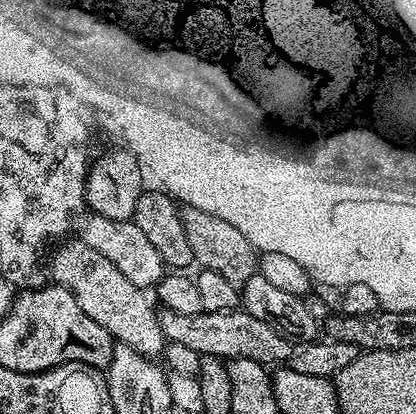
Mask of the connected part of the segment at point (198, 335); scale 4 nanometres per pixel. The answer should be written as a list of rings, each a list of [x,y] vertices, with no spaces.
[[[247,309],[233,311],[198,312],[197,315],[183,315],[173,311],[159,312],[162,333],[167,342],[177,342],[194,350],[201,357],[213,355],[216,359],[249,359],[265,365],[287,364],[294,343],[287,335],[279,335],[266,321],[258,321]]]

